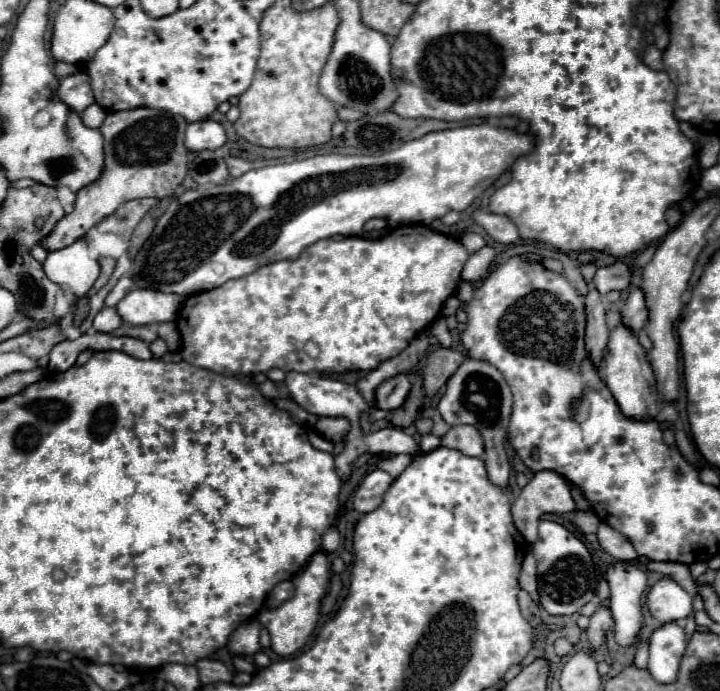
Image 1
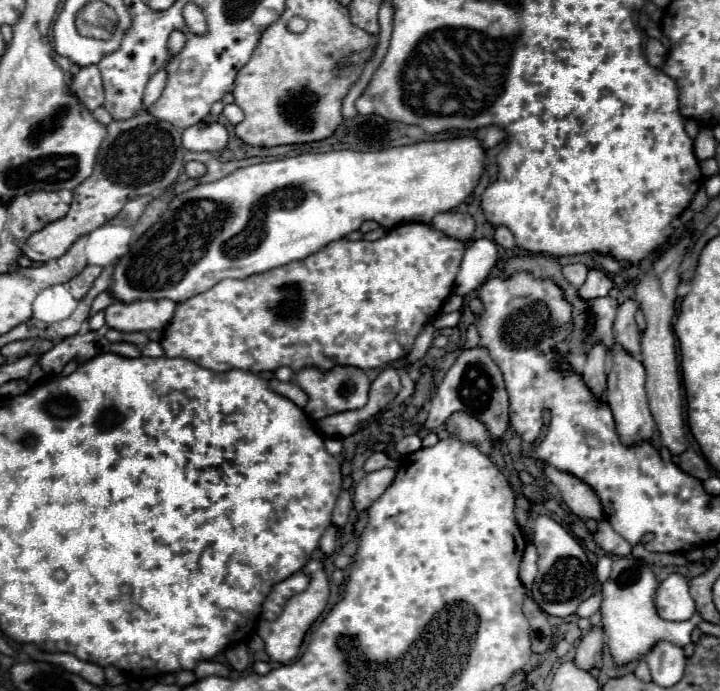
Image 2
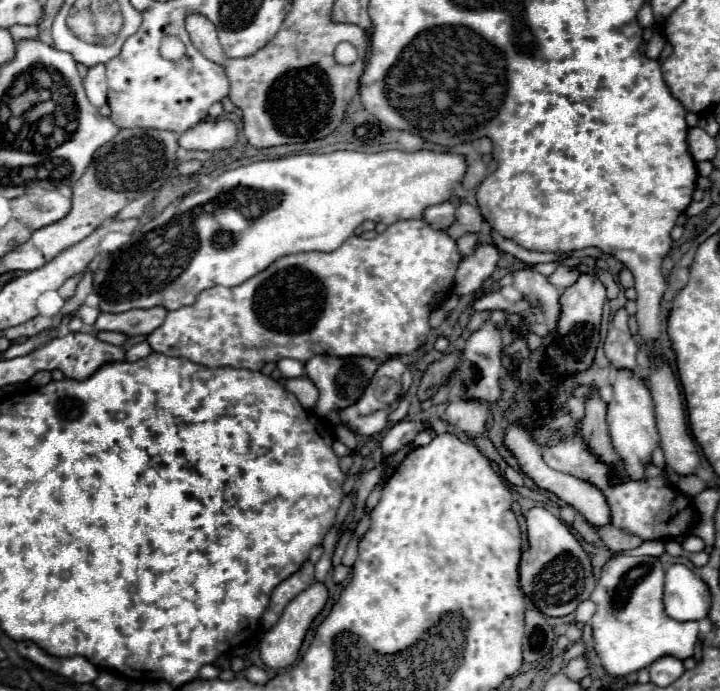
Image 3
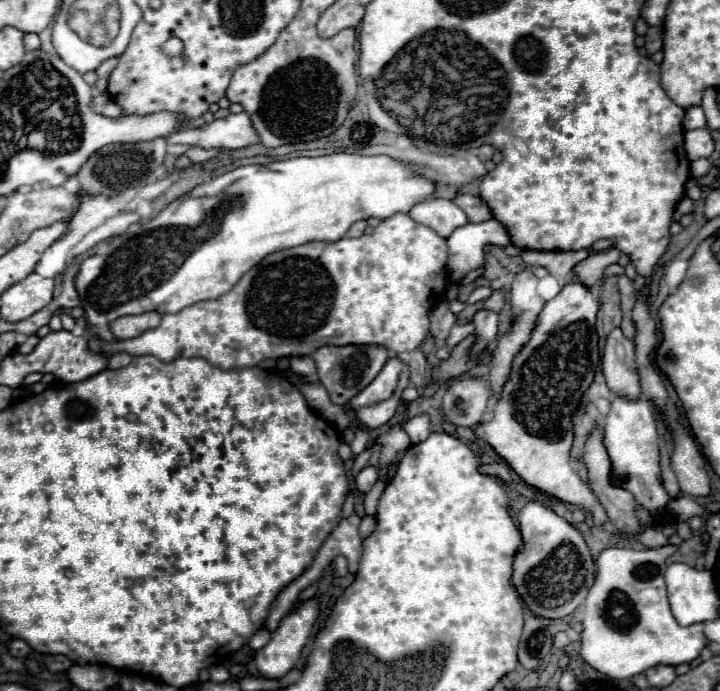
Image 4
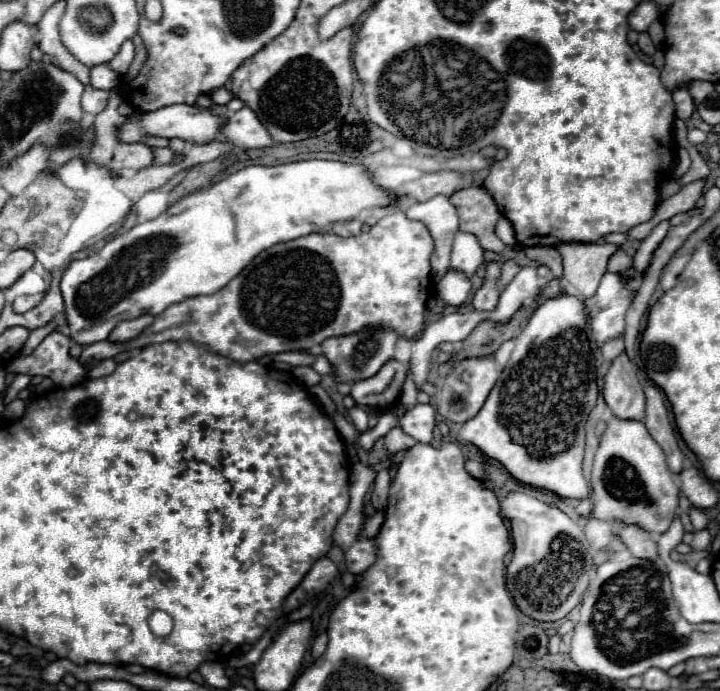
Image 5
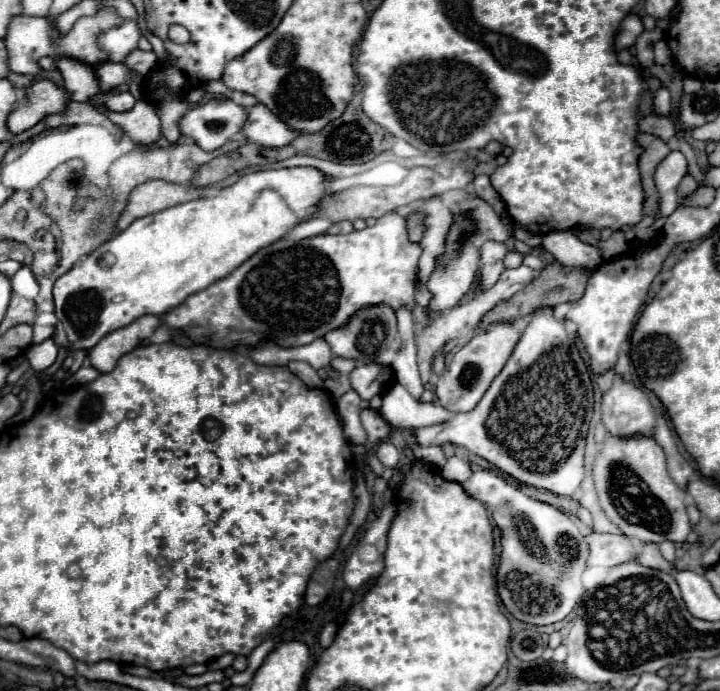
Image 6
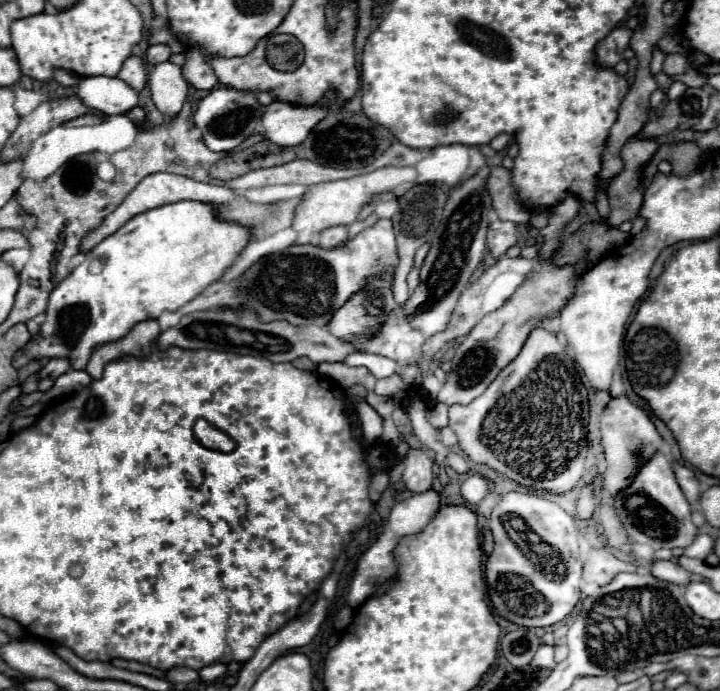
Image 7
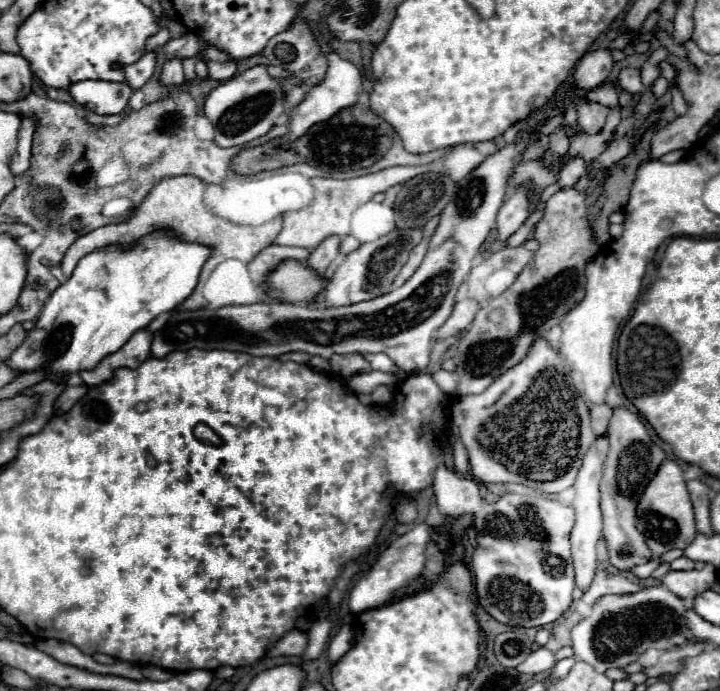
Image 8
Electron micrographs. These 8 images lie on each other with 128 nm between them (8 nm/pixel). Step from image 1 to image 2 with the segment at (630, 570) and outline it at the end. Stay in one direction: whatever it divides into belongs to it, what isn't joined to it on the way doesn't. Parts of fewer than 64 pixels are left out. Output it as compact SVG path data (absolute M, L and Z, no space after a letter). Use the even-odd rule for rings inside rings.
M643 567L640 572L612 572L610 578L602 584L602 628L608 634L608 646L610 652L614 656L614 660L618 664L626 664L630 660L638 660L640 656L646 656L648 650L652 648L652 644L656 644L656 640L668 640L680 646L686 646L690 642L690 634L692 630L698 626L698 622L702 617L696 612L690 620L684 620L682 624L678 622L666 622L660 616L656 616L656 608L654 608L654 592L656 592L656 578L649 567Z

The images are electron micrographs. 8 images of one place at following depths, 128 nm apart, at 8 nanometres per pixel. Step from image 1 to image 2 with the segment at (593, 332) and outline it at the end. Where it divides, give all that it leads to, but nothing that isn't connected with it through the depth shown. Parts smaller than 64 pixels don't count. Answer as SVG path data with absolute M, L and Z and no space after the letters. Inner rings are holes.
M596 342L586 358L586 366L584 366L584 382L588 384L588 388L596 394L596 398L604 396L606 390L606 368L608 368L608 358L610 358L610 350L602 344Z

